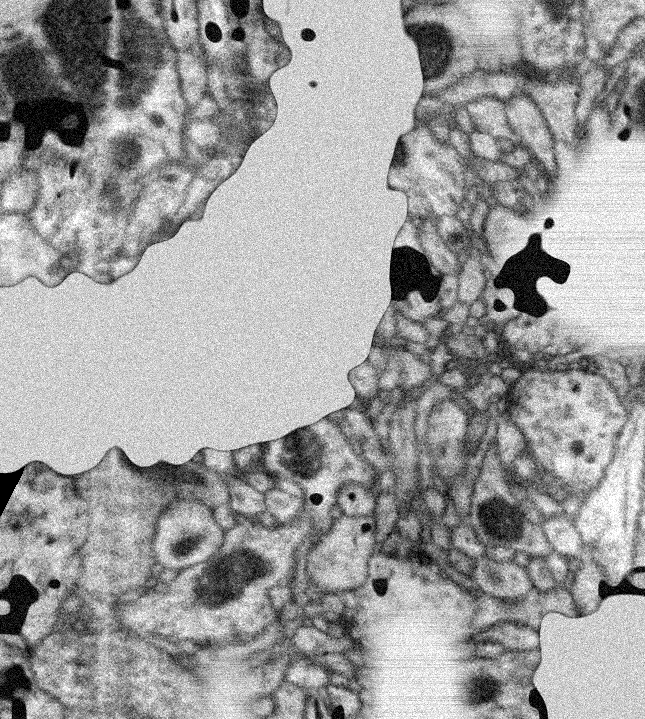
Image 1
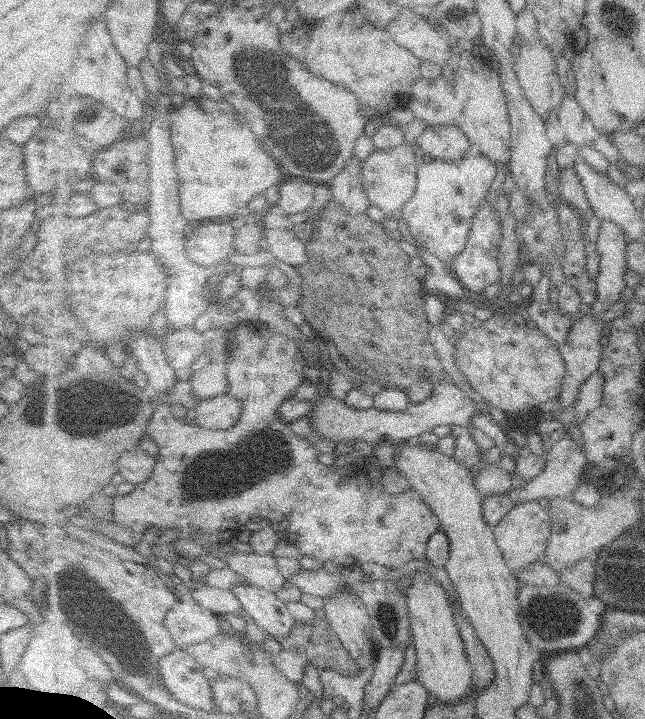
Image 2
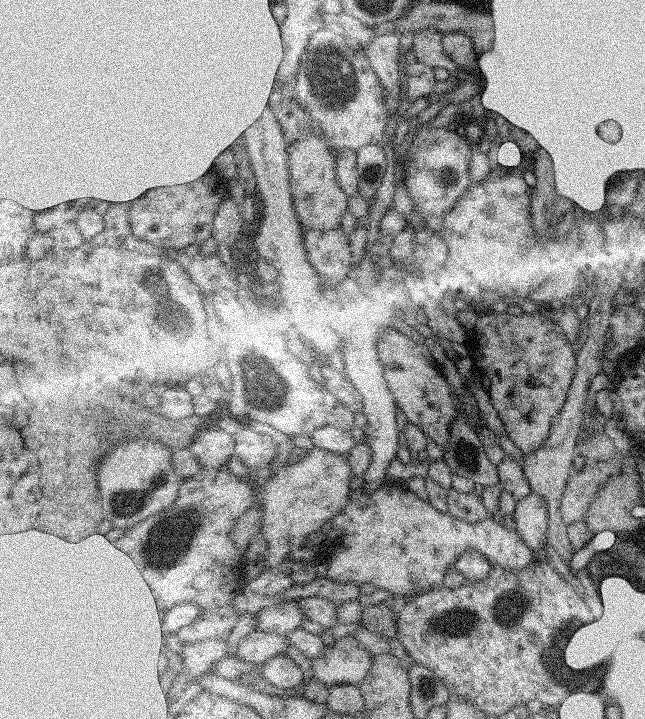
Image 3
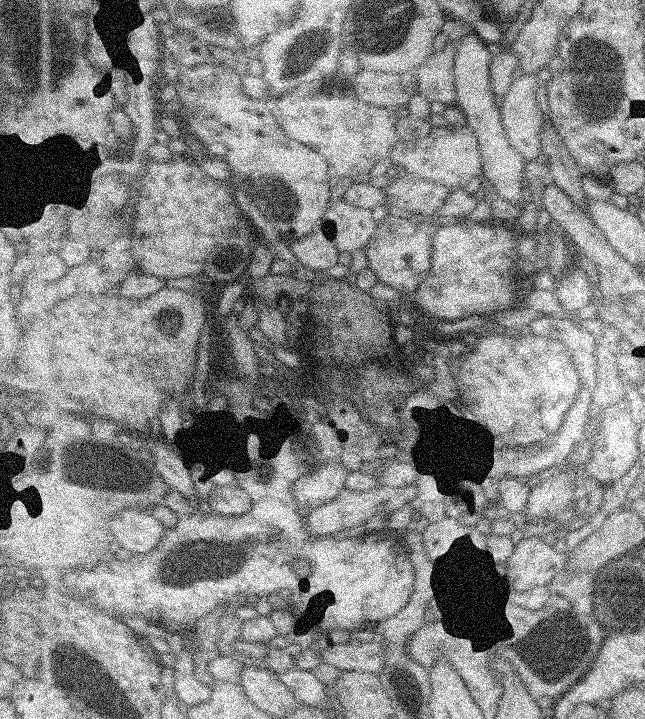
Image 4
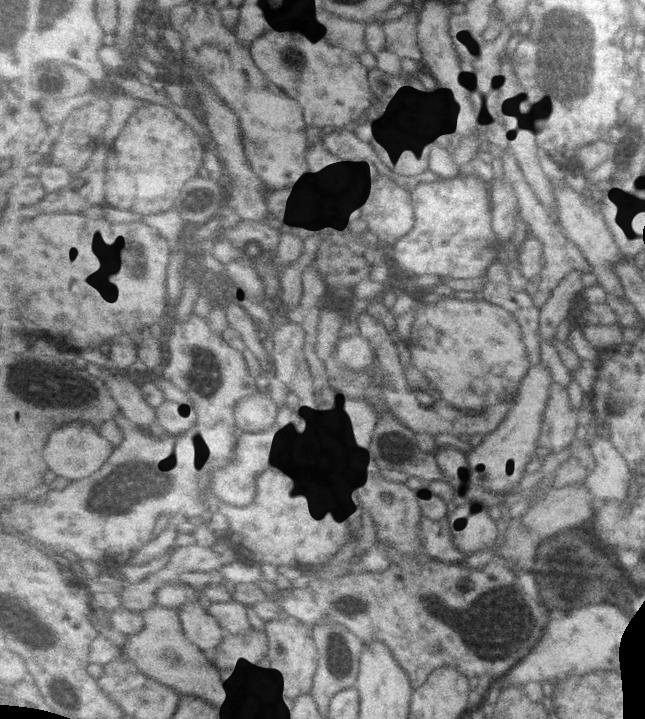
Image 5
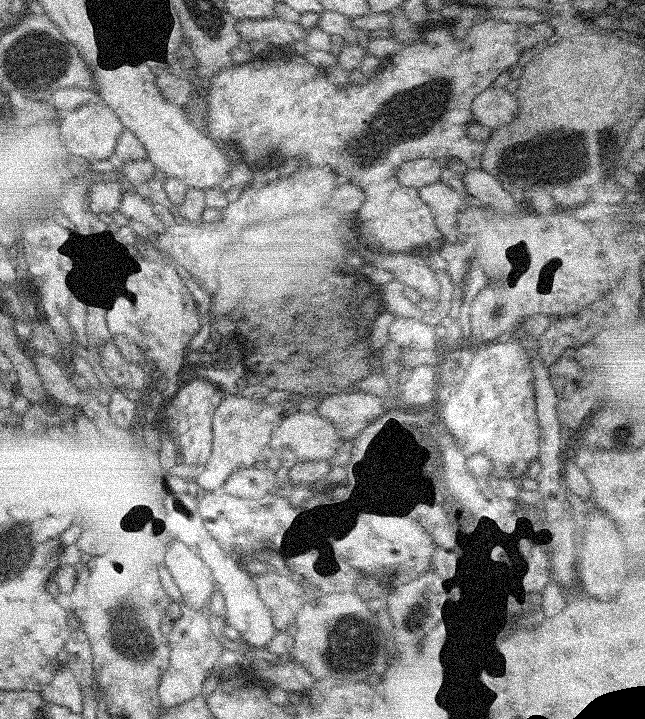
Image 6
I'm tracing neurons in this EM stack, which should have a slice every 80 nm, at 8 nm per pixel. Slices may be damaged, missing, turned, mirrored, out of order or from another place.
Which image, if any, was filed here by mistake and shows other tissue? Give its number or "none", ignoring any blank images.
none

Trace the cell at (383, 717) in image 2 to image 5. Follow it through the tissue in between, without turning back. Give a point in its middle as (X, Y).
(345, 710)

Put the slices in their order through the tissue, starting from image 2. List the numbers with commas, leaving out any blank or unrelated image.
2, 6, 4, 5, 1, 3

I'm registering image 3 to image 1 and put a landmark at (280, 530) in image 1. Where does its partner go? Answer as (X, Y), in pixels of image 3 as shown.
(246, 468)

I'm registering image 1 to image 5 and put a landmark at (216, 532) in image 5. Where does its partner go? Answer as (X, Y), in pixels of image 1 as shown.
(330, 615)

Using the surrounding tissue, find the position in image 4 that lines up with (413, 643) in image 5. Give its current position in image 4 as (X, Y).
(480, 679)

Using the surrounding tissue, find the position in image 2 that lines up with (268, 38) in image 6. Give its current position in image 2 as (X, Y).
(337, 581)

